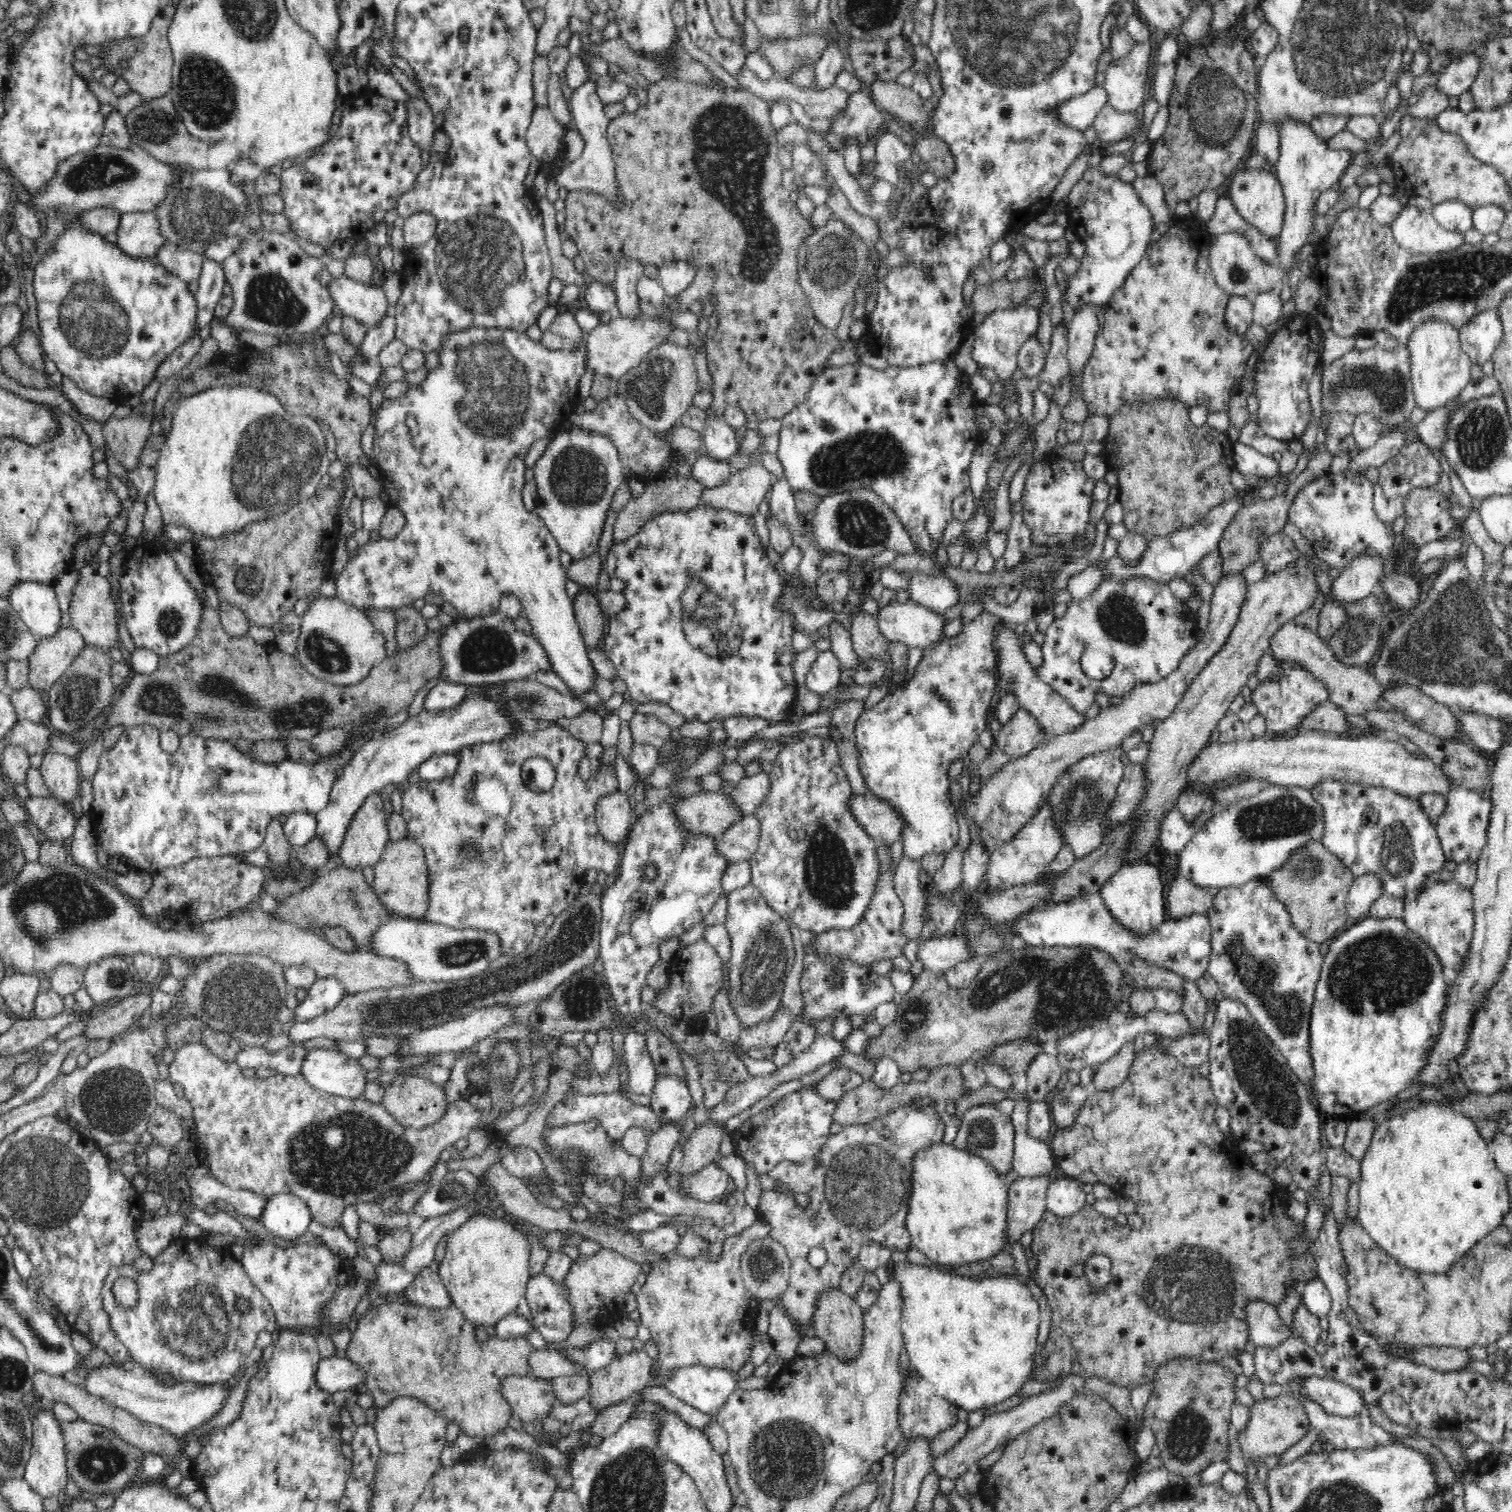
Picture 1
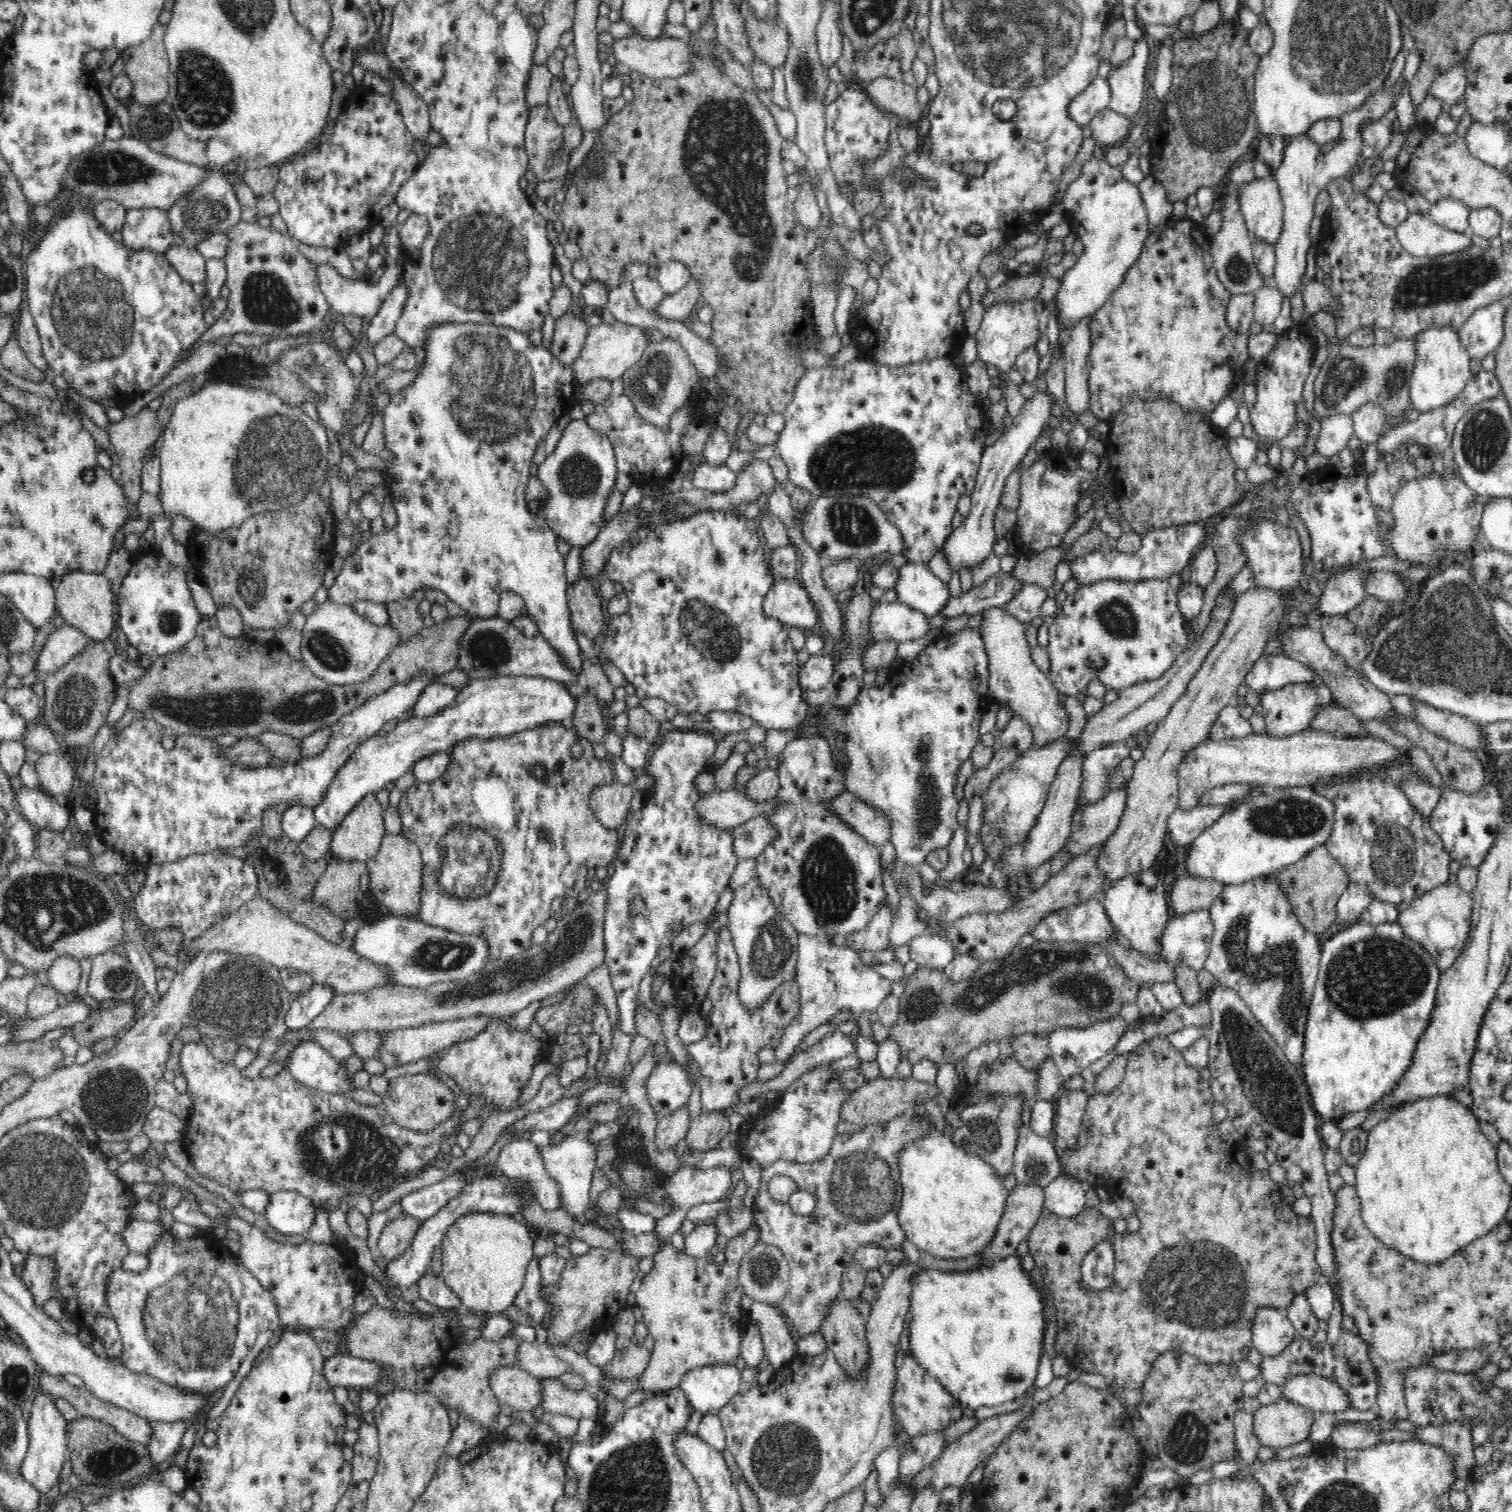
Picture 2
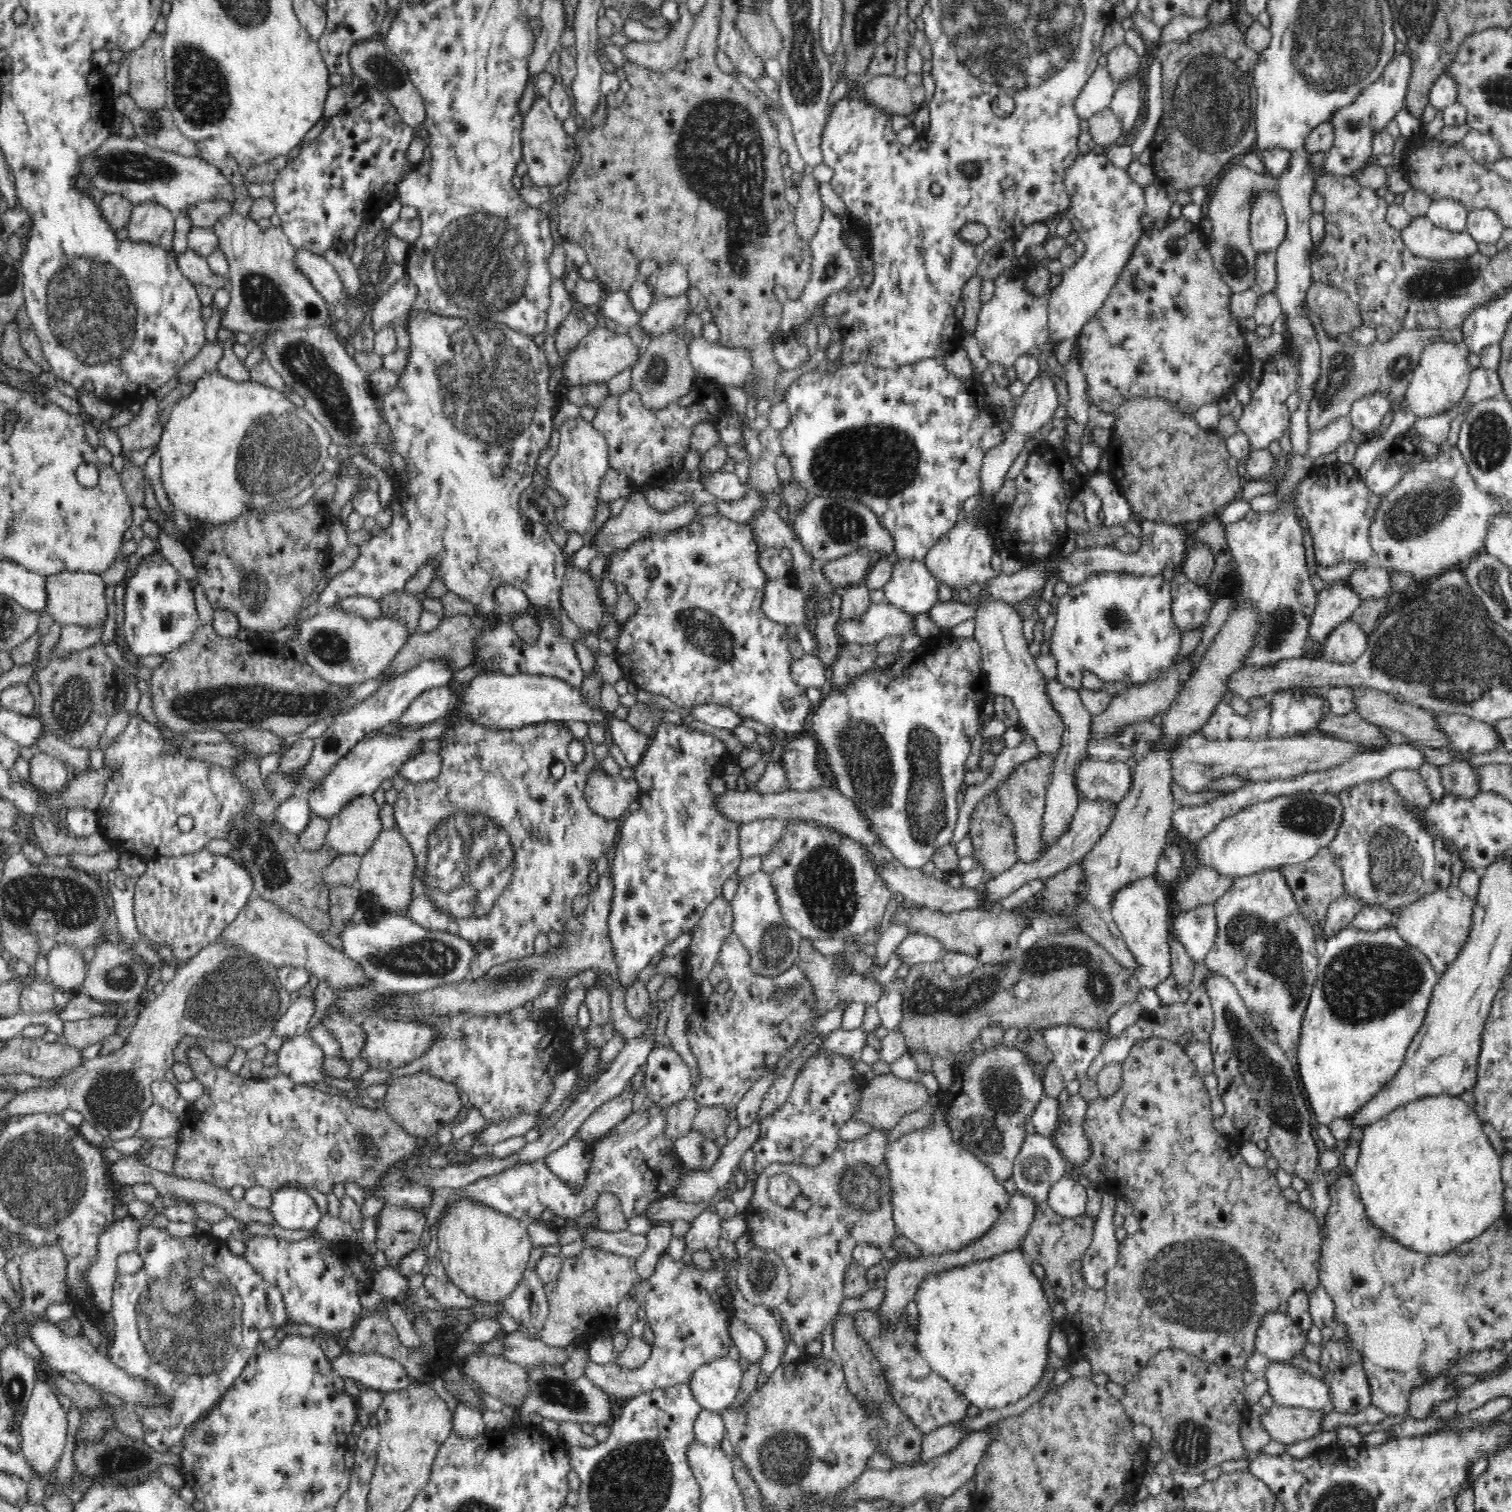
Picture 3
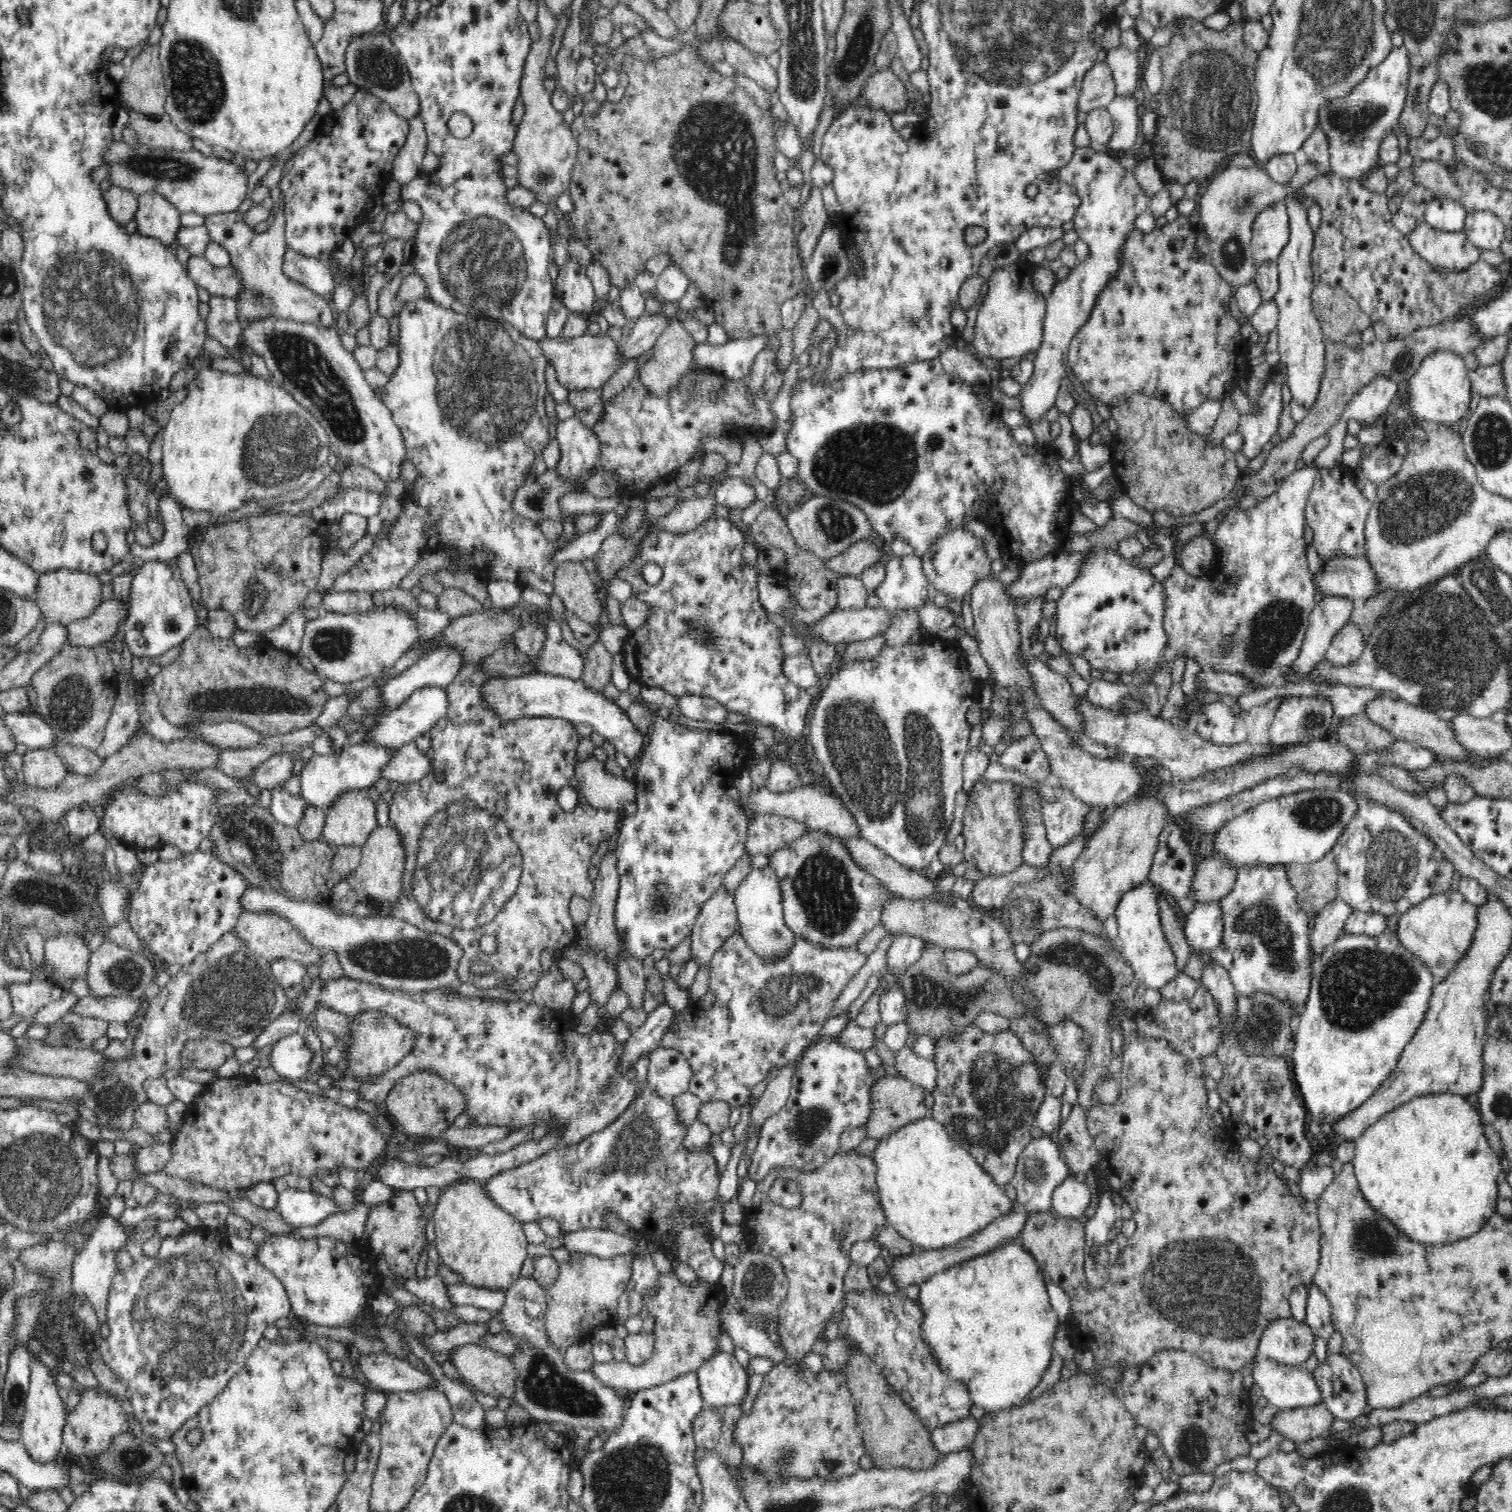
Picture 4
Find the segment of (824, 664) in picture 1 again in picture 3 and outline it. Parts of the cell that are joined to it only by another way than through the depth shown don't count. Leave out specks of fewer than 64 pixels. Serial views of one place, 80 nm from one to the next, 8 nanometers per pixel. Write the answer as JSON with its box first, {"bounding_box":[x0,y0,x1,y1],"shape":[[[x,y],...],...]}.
{"bounding_box":[791,653,829,690],"shape":[[[815,653],[805,654],[792,664],[791,678],[804,690],[821,689],[828,681],[829,669],[824,668]]]}

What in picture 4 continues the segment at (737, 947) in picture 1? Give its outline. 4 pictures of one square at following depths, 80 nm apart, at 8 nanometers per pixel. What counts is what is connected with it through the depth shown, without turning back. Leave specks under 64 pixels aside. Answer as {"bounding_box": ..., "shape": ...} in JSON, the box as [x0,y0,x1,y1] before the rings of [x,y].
{"bounding_box":[733,865,797,962],"shape":[[[767,865],[752,869],[750,874],[736,887],[733,894],[737,910],[737,927],[740,936],[750,950],[767,962],[774,962],[793,950],[797,936],[783,919],[782,882],[774,867]]]}

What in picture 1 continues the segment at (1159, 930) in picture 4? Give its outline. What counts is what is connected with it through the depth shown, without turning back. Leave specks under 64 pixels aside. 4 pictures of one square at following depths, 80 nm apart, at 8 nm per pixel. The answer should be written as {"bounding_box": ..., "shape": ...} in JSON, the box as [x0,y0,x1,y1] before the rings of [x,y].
{"bounding_box":[1099,864,1166,937],"shape":[[[1150,864],[1121,866],[1099,890],[1110,914],[1124,928],[1144,937],[1154,933],[1166,921],[1166,902],[1164,902],[1164,884],[1160,880],[1160,870]]]}

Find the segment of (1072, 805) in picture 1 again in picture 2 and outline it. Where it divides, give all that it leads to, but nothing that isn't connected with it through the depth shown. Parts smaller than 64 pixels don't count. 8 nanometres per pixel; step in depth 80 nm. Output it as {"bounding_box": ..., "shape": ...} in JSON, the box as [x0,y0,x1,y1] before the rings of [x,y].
{"bounding_box":[1073,741,1132,826],"shape":[[[1125,741],[1110,743],[1089,751],[1082,763],[1082,796],[1078,798],[1078,810],[1073,814],[1073,826],[1080,824],[1080,813],[1085,805],[1094,805],[1102,801],[1106,794],[1103,788],[1110,769],[1119,766],[1122,760],[1129,759],[1132,748]]]}

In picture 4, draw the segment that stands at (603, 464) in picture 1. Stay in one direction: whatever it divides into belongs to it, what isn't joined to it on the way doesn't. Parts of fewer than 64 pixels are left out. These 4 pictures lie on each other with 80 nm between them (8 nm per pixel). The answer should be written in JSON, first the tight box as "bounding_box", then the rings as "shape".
{"bounding_box":[554,415,601,482],"shape":[[[576,415],[558,422],[556,427],[555,437],[561,456],[554,470],[569,482],[588,480],[601,456],[596,433]]]}

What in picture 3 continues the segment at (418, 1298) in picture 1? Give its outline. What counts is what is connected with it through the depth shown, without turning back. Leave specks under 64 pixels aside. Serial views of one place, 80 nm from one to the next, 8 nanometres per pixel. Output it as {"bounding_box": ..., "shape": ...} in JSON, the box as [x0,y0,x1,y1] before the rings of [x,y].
{"bounding_box":[424,1273,479,1308],"shape":[[[425,1273],[424,1280],[424,1295],[438,1300],[442,1306],[446,1308],[466,1308],[476,1306],[479,1300],[475,1298],[466,1297],[456,1285],[448,1282],[441,1282],[433,1275]]]}

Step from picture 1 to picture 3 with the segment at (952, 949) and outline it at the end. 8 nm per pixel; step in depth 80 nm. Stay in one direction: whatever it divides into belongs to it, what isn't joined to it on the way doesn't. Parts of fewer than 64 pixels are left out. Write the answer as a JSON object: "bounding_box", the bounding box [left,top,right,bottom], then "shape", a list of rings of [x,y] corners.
{"bounding_box":[896,933,946,965],"shape":[[[924,933],[910,934],[896,949],[901,960],[910,965],[942,961],[946,951],[942,942]]]}

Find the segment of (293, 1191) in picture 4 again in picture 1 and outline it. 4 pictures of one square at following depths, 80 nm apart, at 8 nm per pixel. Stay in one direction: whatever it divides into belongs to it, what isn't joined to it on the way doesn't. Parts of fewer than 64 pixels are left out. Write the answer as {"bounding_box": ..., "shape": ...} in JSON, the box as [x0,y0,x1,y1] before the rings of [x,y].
{"bounding_box":[261,1194,313,1240],"shape":[[[276,1194],[268,1198],[261,1221],[270,1234],[294,1240],[301,1238],[313,1222],[304,1199],[292,1194]]]}

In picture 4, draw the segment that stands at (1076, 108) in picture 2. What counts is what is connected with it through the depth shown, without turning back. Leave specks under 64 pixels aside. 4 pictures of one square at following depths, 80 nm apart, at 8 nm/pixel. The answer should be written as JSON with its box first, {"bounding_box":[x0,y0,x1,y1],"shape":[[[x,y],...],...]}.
{"bounding_box":[1077,61,1115,110],"shape":[[[1103,61],[1094,62],[1081,80],[1081,93],[1077,102],[1077,110],[1091,110],[1107,107],[1115,97],[1115,82],[1111,67]]]}

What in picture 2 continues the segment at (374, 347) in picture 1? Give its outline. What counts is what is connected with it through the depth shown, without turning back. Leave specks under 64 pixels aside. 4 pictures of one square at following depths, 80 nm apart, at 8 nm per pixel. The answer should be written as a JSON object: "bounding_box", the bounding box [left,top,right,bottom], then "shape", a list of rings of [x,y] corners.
{"bounding_box":[366,282,408,347],"shape":[[[400,282],[386,296],[386,300],[382,302],[382,306],[378,308],[378,312],[371,319],[368,332],[366,332],[368,340],[373,347],[386,336],[395,333],[397,321],[402,312],[404,312],[404,303],[408,298],[408,291],[405,282]]]}

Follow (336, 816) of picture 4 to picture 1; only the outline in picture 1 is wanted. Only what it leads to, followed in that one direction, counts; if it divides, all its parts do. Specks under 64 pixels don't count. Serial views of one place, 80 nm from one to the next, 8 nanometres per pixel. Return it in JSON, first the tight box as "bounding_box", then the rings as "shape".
{"bounding_box":[338,793,389,867],"shape":[[[375,793],[352,818],[338,855],[344,867],[373,867],[380,860],[389,839],[383,800],[380,794]]]}

